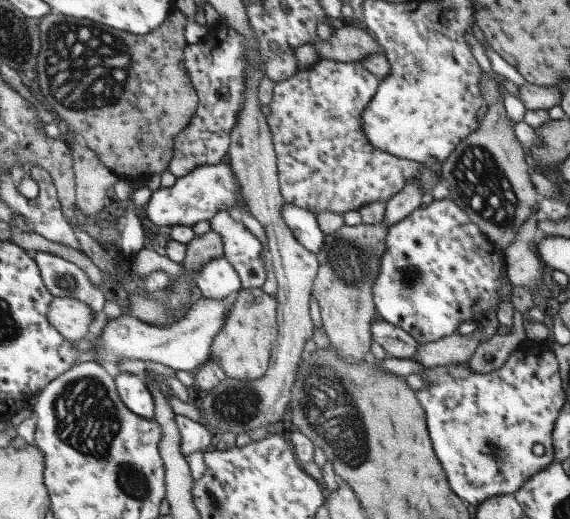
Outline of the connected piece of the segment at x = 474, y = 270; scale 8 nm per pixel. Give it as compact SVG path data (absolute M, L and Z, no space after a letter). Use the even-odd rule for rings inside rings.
M452 198L447 199L435 199L432 200L425 208L415 209L408 218L399 222L396 226L389 228L388 234L388 250L384 254L383 261L381 262L381 272L375 286L373 286L376 307L380 319L390 322L399 328L411 333L417 341L420 343L435 342L441 340L446 336L451 336L457 333L459 326L465 322L465 320L472 320L476 323L481 319L485 319L485 316L495 310L497 304L502 300L499 299L499 290L501 286L505 284L505 266L503 266L503 256L499 250L491 248L491 244L487 240L483 240L481 232L477 230L477 226L473 222L469 221L465 210L461 208Z

